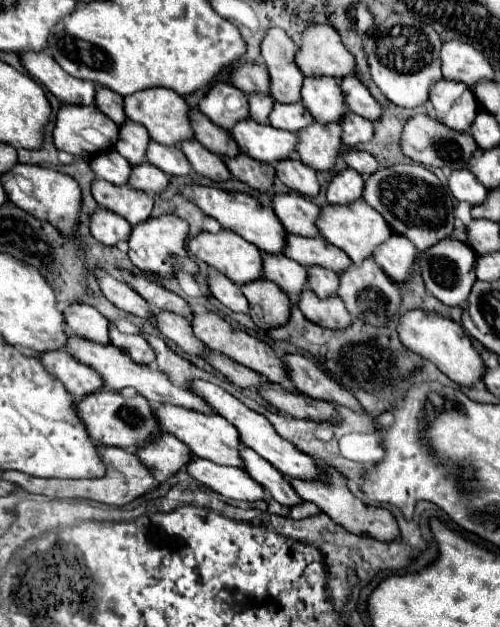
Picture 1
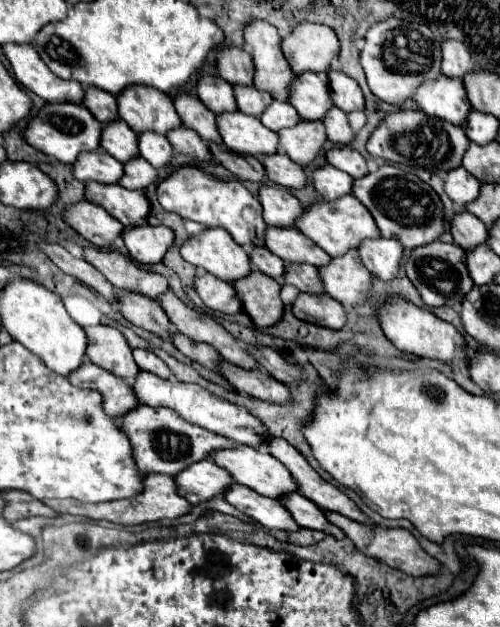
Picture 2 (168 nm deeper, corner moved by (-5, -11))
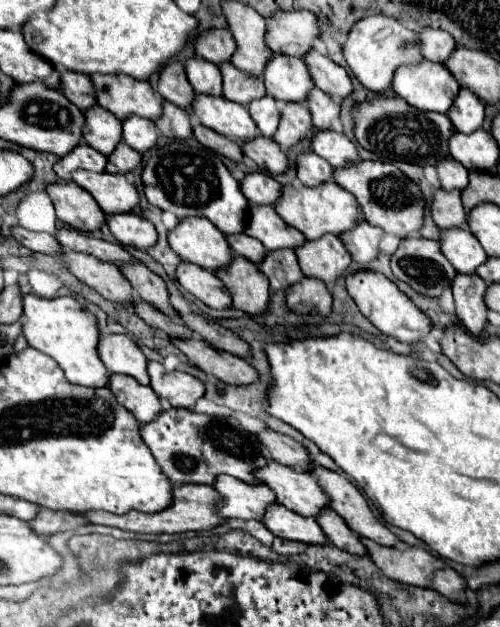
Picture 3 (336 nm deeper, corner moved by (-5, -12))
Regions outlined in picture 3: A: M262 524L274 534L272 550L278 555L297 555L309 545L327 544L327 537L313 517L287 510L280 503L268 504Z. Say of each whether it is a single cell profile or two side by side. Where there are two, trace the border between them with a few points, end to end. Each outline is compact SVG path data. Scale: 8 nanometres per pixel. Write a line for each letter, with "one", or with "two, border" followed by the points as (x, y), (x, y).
A: two, border (275, 537), (297, 540), (308, 545)

